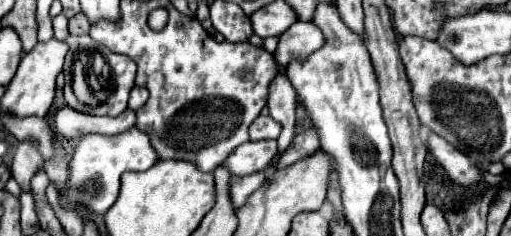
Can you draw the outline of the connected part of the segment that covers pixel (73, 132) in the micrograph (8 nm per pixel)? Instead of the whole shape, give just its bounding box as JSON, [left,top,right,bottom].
[51,107,135,137]

